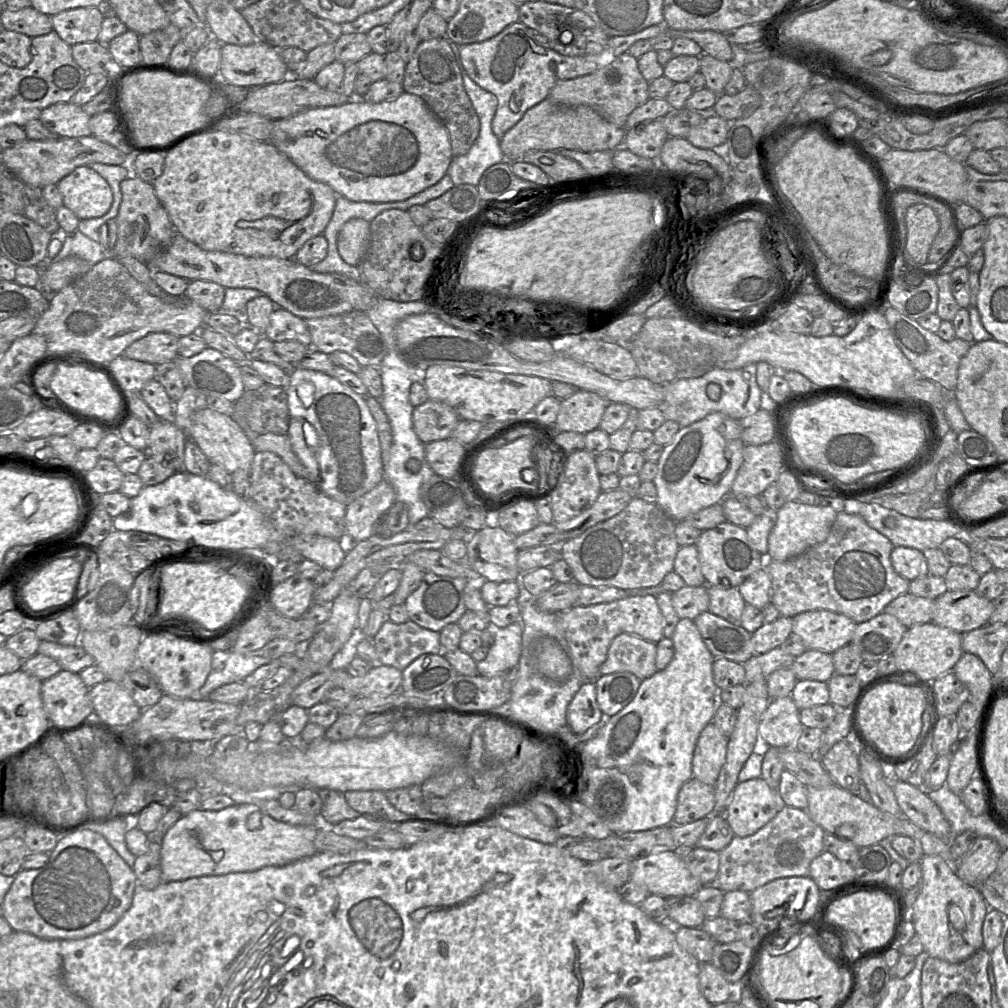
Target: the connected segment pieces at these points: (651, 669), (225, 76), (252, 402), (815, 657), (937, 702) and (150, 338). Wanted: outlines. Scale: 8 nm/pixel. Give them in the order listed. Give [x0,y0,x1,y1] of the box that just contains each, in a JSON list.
[[600,633,658,681],[219,40,290,88],[230,383,290,441],[790,649,835,682],[932,672,970,715],[122,333,180,365]]

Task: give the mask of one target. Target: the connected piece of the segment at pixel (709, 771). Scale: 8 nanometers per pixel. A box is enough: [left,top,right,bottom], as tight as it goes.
[693,722,728,785]

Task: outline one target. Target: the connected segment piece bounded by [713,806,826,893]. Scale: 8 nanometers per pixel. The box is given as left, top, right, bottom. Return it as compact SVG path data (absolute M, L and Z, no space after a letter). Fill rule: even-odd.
M785 806L763 828L747 837L734 836L732 841L719 852L720 864L716 884L723 892L745 891L755 889L784 877L808 876L811 862L824 851L826 832L815 823L806 810Z

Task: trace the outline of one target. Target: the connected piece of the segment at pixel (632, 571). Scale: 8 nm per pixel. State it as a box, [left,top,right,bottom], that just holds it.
[559,497,679,590]

